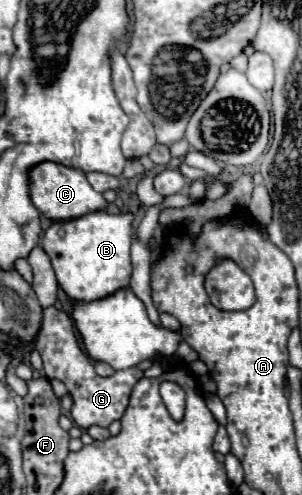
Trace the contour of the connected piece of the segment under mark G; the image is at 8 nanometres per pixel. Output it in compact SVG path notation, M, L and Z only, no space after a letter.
M56 307L44 309L42 327L36 337L36 351L42 355L46 377L60 379L68 387L68 391L74 399L72 421L78 427L82 427L82 429L88 429L92 425L108 427L112 421L122 419L122 415L128 407L130 391L138 383L138 379L142 379L142 371L138 367L116 371L112 377L100 377L94 371L94 363L88 359L86 353L82 353L82 349L78 345L72 319L64 311L58 311Z

